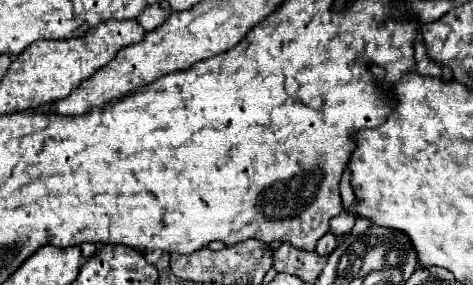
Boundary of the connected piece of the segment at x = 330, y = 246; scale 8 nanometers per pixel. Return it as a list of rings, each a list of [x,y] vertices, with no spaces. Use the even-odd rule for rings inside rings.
[[[328,232],[328,234],[326,234],[324,238],[320,238],[318,244],[316,244],[318,254],[330,254],[334,248],[336,248],[336,236],[334,236],[332,232]]]

